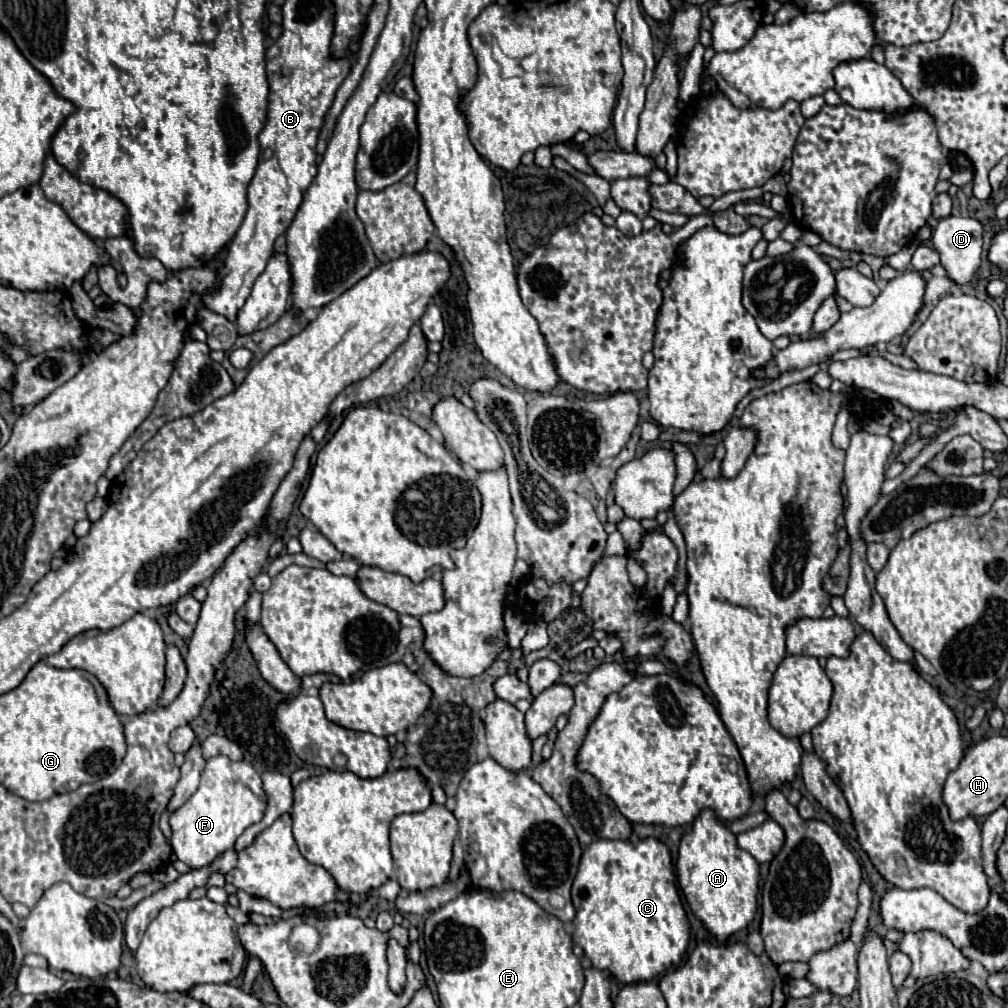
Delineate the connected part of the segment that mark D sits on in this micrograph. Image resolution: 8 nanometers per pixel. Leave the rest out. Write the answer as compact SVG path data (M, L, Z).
M945 217L939 221L939 225L933 231L933 245L939 253L941 265L945 267L947 277L957 283L969 283L975 279L977 269L981 265L981 253L983 253L983 223L971 217Z

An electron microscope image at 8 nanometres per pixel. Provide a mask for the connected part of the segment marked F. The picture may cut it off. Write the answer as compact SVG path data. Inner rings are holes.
M217 755L207 761L205 771L201 773L201 785L199 789L179 807L171 813L169 825L171 825L171 847L177 859L187 863L189 867L205 867L209 865L217 855L231 849L235 845L235 839L253 823L257 823L263 817L265 811L265 791L259 773L247 763L247 761L231 761L225 755Z

